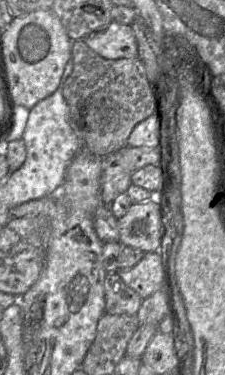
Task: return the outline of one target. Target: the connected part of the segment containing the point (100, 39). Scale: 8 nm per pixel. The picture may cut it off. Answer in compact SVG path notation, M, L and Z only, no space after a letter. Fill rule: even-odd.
M112 20L80 40L104 59L138 58L138 46L130 25Z

